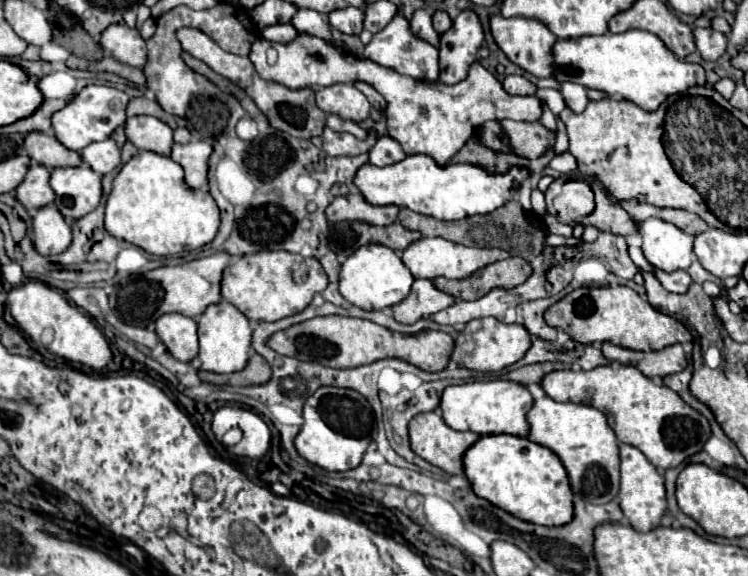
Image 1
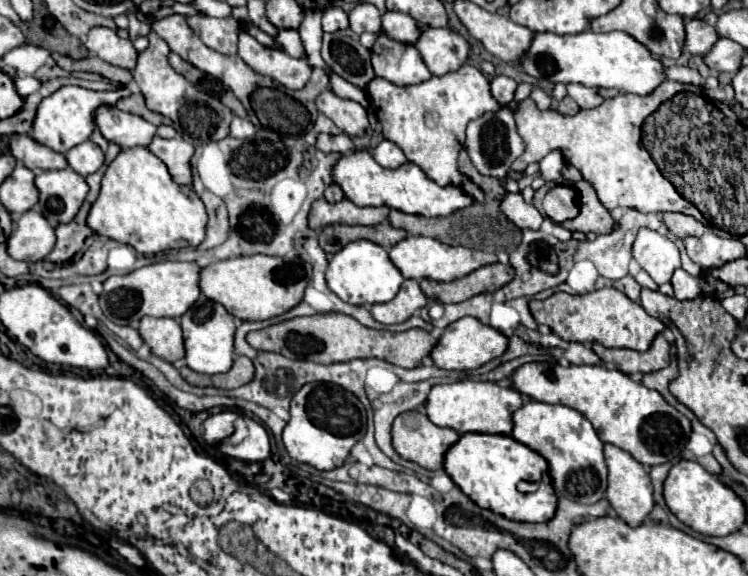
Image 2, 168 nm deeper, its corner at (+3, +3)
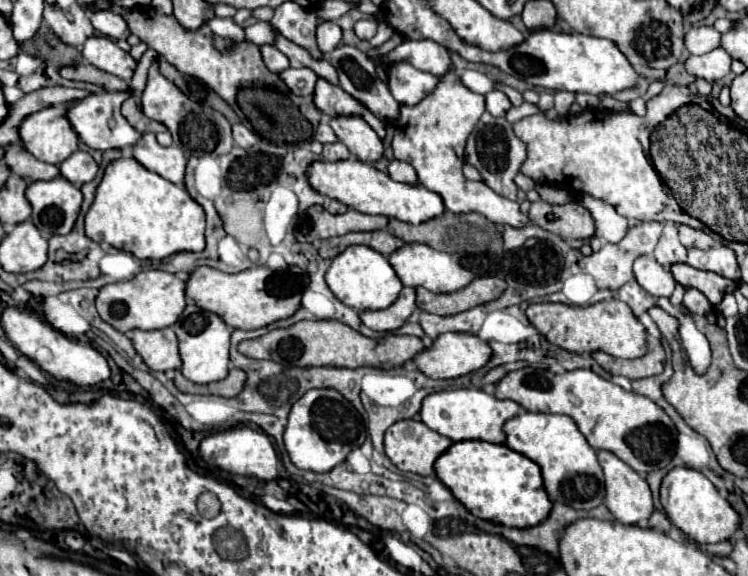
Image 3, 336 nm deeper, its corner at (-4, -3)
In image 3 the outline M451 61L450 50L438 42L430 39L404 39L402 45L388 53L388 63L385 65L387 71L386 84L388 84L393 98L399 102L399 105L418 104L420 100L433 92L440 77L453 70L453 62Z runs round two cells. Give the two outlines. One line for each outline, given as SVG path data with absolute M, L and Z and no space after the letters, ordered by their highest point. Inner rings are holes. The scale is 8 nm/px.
M430 39L406 40L388 53L388 63L407 61L413 67L443 77L453 70L450 50Z
M392 61L392 63L386 63L385 67L386 84L399 105L418 104L425 96L431 94L439 83L440 77L418 70L407 61Z

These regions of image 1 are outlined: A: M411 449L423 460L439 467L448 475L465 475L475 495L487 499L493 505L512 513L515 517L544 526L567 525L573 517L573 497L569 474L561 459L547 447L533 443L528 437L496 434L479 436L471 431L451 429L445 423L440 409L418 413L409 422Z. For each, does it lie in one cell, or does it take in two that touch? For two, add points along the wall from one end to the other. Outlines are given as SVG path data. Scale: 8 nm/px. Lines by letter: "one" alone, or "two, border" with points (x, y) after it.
A: two, border (480, 436), (462, 455), (464, 474)

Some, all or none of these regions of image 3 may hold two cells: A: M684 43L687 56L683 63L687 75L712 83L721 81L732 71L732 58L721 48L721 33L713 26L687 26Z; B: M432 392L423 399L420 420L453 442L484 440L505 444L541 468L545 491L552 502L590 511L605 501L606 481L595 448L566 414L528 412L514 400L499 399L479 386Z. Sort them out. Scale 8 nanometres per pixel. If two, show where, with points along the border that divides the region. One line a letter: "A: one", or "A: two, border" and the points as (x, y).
A: two, border (720, 47), (715, 47), (705, 53), (687, 54)
B: two, border (521, 409), (502, 426), (506, 436), (504, 443)

